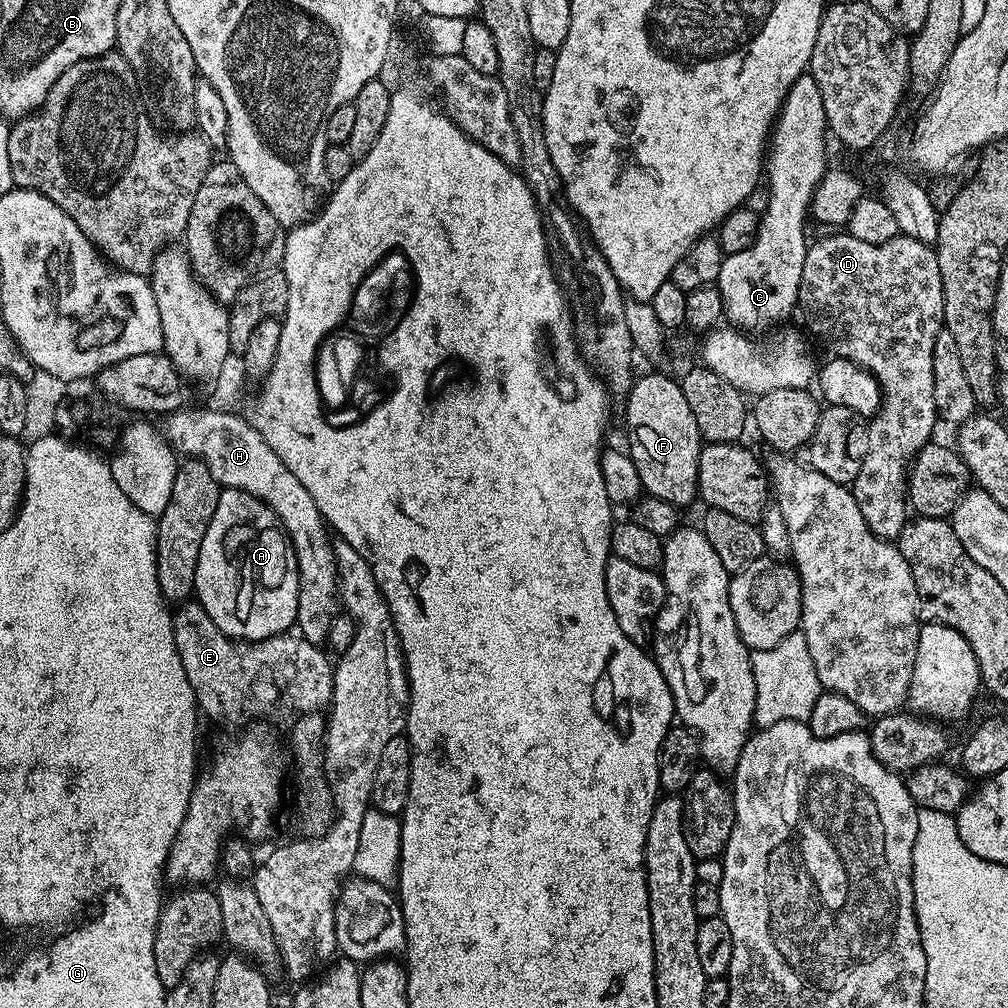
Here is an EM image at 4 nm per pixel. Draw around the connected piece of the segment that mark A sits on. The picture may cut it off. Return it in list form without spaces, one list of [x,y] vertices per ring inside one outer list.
[[[225,488],[221,491],[214,518],[210,518],[206,538],[202,538],[202,546],[198,550],[194,596],[202,610],[210,614],[210,622],[214,622],[214,626],[218,626],[218,630],[231,640],[265,640],[285,635],[295,625],[298,614],[296,551],[270,506],[242,490]]]

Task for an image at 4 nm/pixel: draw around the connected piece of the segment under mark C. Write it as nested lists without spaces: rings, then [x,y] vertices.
[[[810,74],[800,76],[790,86],[780,107],[780,115],[772,126],[770,143],[766,149],[766,195],[768,205],[759,217],[756,237],[748,249],[741,253],[725,255],[722,270],[718,274],[715,287],[719,288],[724,303],[724,314],[729,325],[741,330],[768,328],[771,324],[780,324],[798,304],[800,283],[802,282],[802,262],[806,262],[809,237],[804,237],[804,219],[808,220],[812,206],[812,195],[830,168],[828,148],[824,145],[824,136],[829,135],[826,110],[822,106],[822,94],[818,91],[818,82]]]

